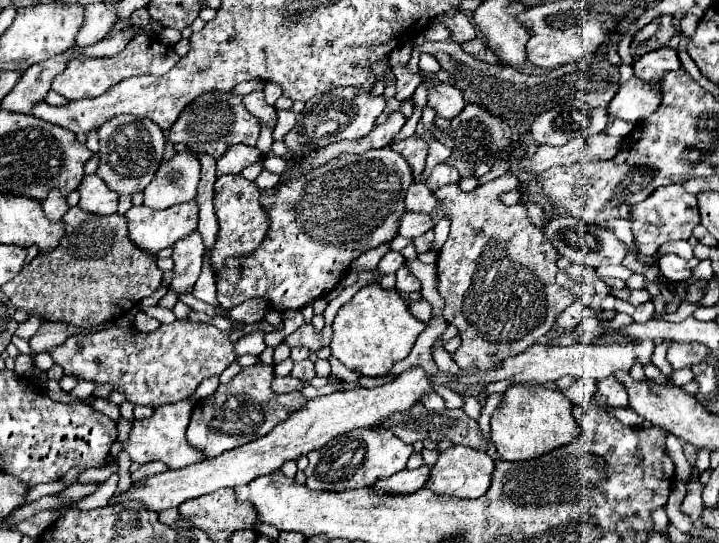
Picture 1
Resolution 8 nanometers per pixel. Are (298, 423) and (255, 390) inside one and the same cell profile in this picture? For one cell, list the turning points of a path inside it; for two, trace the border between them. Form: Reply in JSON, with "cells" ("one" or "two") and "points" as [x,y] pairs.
{"cells":"two","points":[[239,447],[270,433],[278,423],[282,423],[291,414],[294,414],[294,411],[305,407],[309,400]]}

